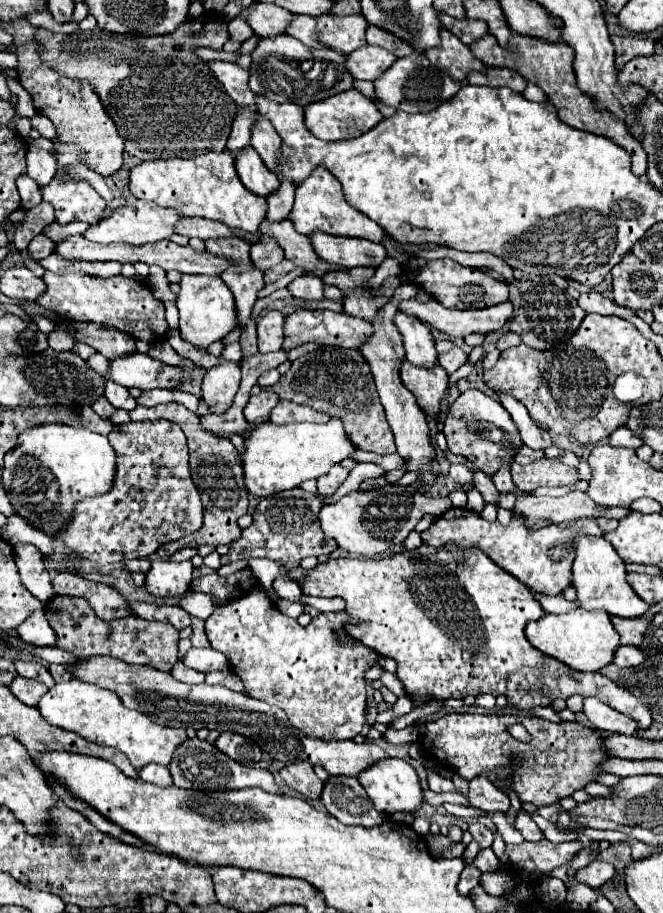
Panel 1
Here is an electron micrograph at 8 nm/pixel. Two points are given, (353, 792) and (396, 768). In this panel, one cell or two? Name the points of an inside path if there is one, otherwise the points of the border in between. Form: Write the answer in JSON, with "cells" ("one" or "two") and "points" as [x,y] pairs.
{"cells":"two","points":[[357,777],[360,785],[364,787],[368,797],[372,800],[373,806],[378,811],[387,815]]}

